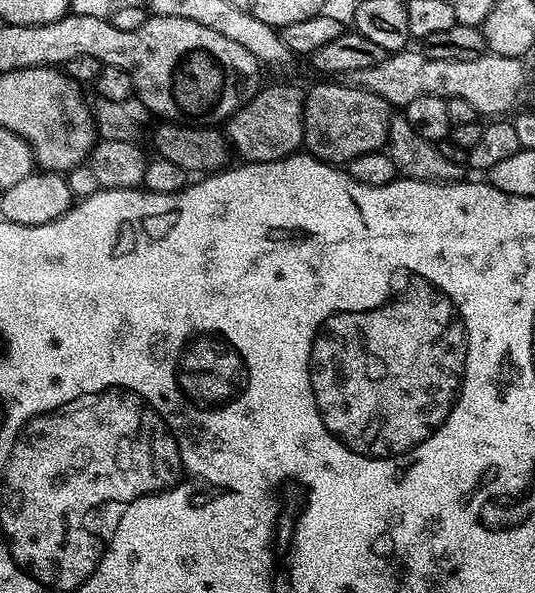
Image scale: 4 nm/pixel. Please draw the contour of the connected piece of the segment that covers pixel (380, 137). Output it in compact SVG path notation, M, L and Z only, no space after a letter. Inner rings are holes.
M343 82L319 84L306 93L303 102L303 144L317 159L343 166L357 154L378 152L386 145L392 115L392 105L363 88L352 88Z

